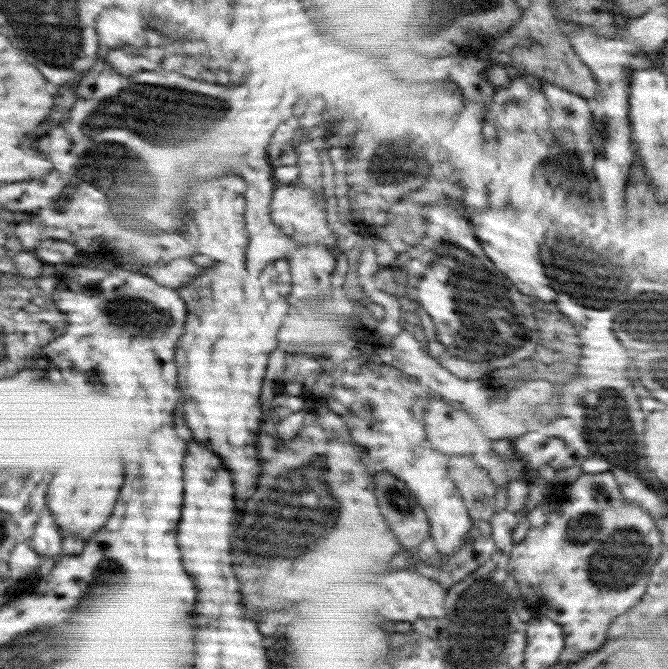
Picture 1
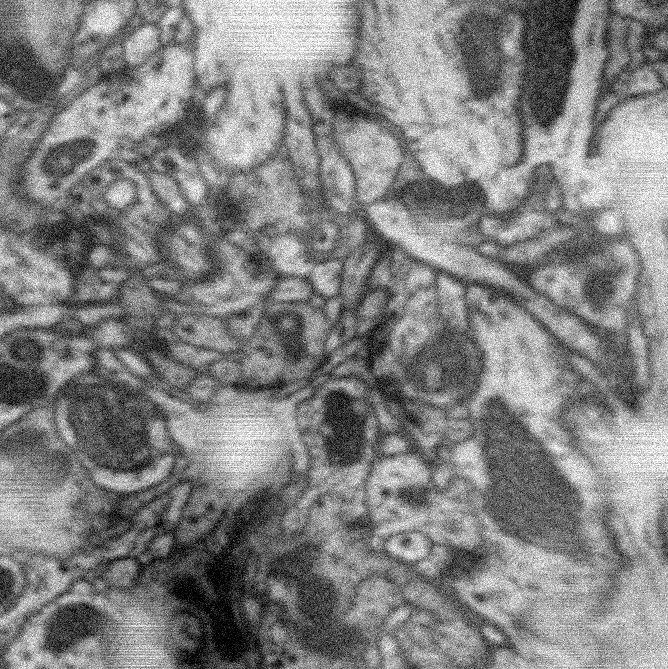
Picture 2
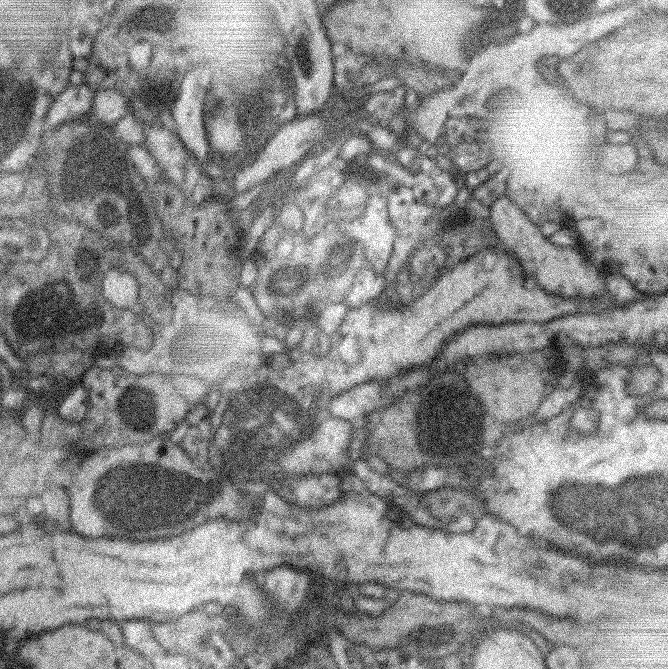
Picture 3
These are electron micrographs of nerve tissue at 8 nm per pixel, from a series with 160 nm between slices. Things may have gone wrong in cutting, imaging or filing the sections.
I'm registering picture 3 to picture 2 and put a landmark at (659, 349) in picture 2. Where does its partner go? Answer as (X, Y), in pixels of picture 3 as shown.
(286, 614)

